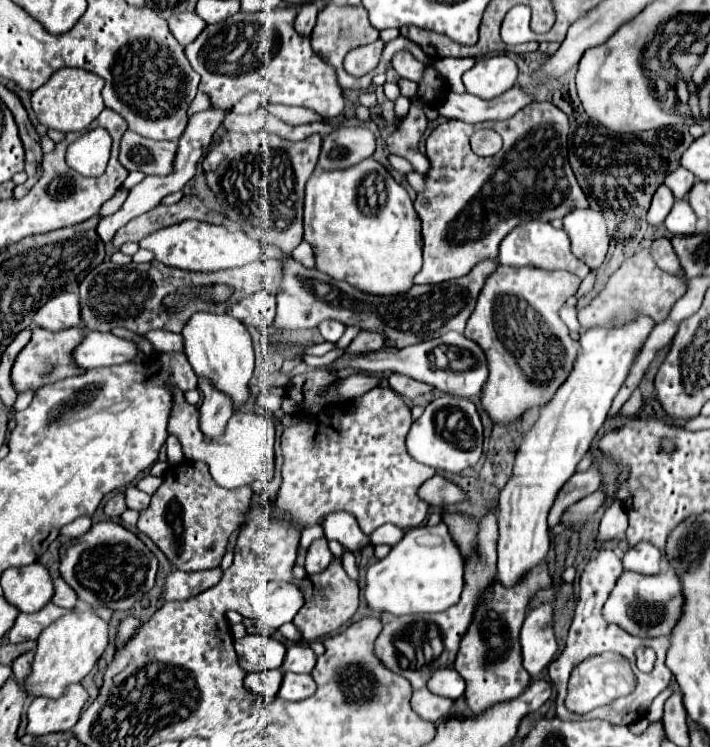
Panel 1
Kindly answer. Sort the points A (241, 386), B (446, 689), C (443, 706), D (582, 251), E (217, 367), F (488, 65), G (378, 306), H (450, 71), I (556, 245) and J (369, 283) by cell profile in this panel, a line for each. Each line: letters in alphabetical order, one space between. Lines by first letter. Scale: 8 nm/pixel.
A E
B
C
D
F
G
H
I
J

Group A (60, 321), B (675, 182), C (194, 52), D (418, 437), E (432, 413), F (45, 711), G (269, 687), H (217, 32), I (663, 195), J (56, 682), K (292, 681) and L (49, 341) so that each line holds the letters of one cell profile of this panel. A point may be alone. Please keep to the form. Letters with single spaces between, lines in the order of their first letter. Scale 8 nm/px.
A
B
C H
D E
F
G
I
J
K
L

